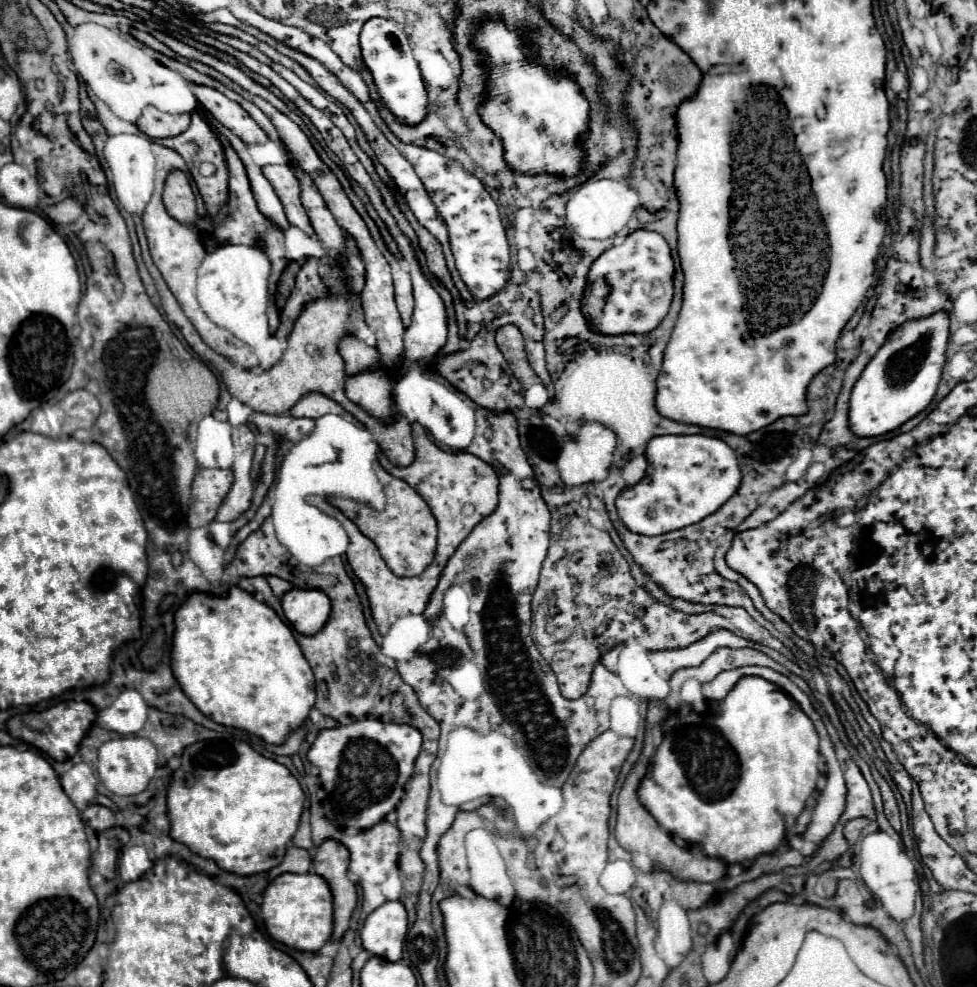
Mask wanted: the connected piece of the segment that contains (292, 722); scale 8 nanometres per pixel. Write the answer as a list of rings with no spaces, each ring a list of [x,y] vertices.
[[[231,587],[227,597],[207,597],[205,593],[197,593],[179,607],[175,613],[171,665],[183,693],[203,715],[211,715],[215,723],[249,731],[273,745],[285,743],[289,733],[305,723],[315,705],[315,677],[291,629],[271,607],[239,587]]]

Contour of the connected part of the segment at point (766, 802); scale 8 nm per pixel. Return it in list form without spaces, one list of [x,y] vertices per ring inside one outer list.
[[[747,675],[735,683],[735,687],[727,693],[727,697],[723,701],[709,701],[705,713],[701,713],[701,715],[693,713],[689,721],[685,719],[685,723],[677,721],[675,731],[665,729],[663,741],[655,749],[655,757],[651,757],[651,765],[647,769],[647,775],[639,783],[639,789],[637,789],[639,801],[659,821],[659,825],[663,825],[663,829],[667,829],[669,833],[677,833],[681,839],[685,839],[691,845],[701,847],[701,851],[709,857],[723,859],[727,865],[741,863],[745,859],[755,859],[757,855],[773,853],[777,847],[781,847],[781,843],[785,841],[785,831],[795,823],[799,813],[805,809],[807,799],[815,791],[815,781],[819,777],[819,769],[817,769],[819,749],[817,749],[817,745],[819,745],[819,737],[815,731],[815,725],[803,713],[803,709],[799,709],[799,703],[791,695],[787,695],[783,689],[779,689],[775,683],[771,683],[763,677]]]

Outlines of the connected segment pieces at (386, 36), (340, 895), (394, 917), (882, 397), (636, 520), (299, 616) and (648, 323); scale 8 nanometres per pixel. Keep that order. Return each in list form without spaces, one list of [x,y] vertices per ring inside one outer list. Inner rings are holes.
[[[369,19],[361,31],[361,51],[387,109],[391,109],[391,113],[407,125],[417,125],[423,121],[427,115],[429,97],[405,31],[393,19]]]
[[[327,839],[315,853],[313,869],[317,875],[321,875],[333,895],[333,937],[335,941],[343,939],[345,931],[349,929],[351,913],[357,905],[357,889],[347,877],[347,865],[349,865],[349,851],[333,841]]]
[[[387,901],[375,909],[363,929],[361,943],[371,955],[387,961],[399,961],[403,953],[403,941],[407,935],[407,911],[399,901]]]
[[[939,311],[893,329],[881,349],[863,369],[851,393],[849,425],[857,437],[875,437],[897,429],[921,413],[935,397],[949,341],[949,313]]]
[[[659,435],[653,437],[645,451],[647,467],[645,477],[633,487],[633,499],[617,499],[615,507],[627,529],[641,535],[661,535],[693,523],[699,523],[707,515],[715,513],[737,489],[741,483],[741,469],[735,451],[721,439],[707,435]]]
[[[291,589],[281,599],[291,627],[303,635],[315,635],[329,619],[329,597],[319,589]]]
[[[633,231],[625,237],[621,245],[613,245],[603,255],[595,259],[589,269],[587,285],[597,279],[605,279],[611,287],[605,299],[603,315],[593,319],[591,329],[603,335],[625,335],[625,333],[649,333],[653,331],[667,315],[673,299],[673,275],[675,263],[667,241],[655,231]],[[611,299],[615,299],[611,303]],[[627,315],[639,316],[639,319],[627,319]],[[627,319],[627,321],[623,321]]]

